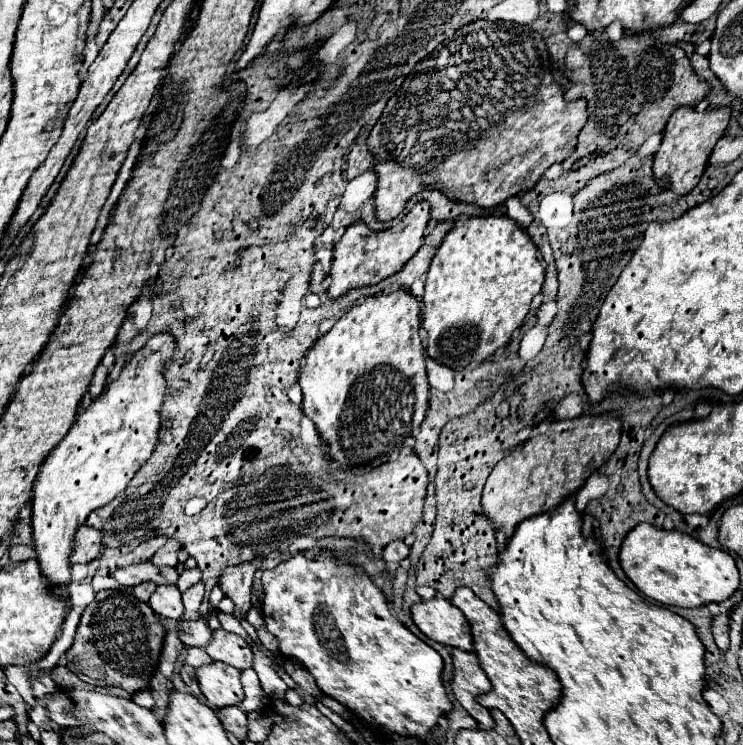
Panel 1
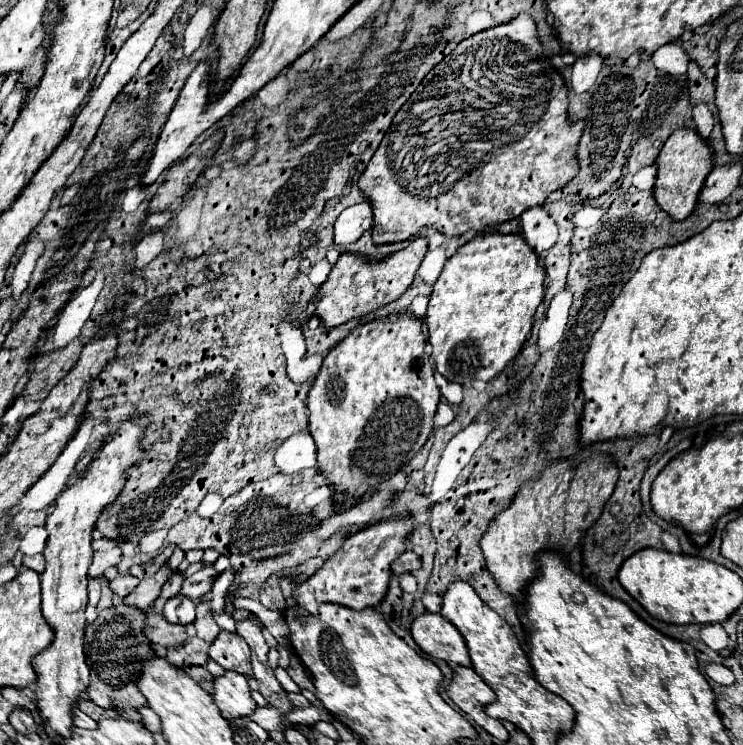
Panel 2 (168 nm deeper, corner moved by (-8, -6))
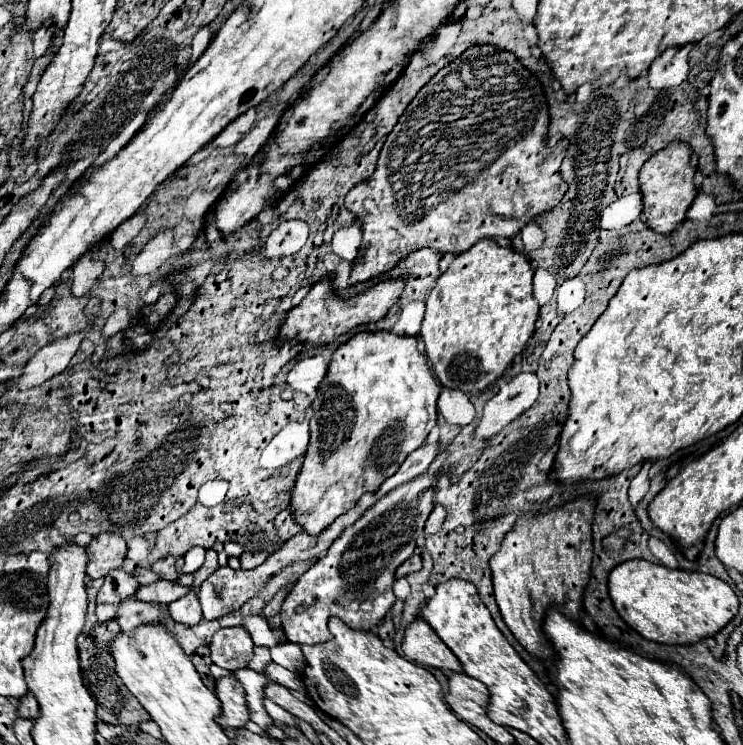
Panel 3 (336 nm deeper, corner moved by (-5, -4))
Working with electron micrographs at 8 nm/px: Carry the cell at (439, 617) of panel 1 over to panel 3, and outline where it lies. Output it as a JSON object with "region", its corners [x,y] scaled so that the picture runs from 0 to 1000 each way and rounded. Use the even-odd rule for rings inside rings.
{"region":[[[556,834],[542,855],[542,877],[550,887],[569,893],[569,895],[585,895],[594,901],[620,901],[620,890],[610,877],[602,871],[602,866],[583,850],[583,844],[569,834]]]}

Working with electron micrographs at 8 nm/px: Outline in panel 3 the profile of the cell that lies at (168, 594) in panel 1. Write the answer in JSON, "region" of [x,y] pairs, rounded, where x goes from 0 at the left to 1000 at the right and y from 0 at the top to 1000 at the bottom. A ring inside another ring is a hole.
{"region":[[[254,796],[254,799],[233,807],[227,812],[227,823],[238,836],[246,836],[246,839],[254,839],[254,842],[265,839],[273,831],[271,809],[268,809],[265,796]]]}

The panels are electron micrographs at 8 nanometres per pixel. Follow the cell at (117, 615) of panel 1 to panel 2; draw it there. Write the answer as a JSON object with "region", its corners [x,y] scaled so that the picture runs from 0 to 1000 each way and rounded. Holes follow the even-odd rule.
{"region":[[[153,812],[137,817],[127,836],[116,839],[113,855],[113,877],[116,890],[121,895],[121,919],[118,936],[140,949],[140,952],[170,952],[170,949],[191,949],[197,946],[194,933],[186,925],[186,909],[194,890],[210,885],[202,858],[194,852],[194,831],[197,823],[178,812]]]}

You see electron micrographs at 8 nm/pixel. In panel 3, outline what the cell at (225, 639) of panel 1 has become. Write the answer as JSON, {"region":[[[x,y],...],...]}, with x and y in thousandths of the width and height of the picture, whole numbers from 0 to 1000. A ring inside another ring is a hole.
{"region":[[[306,842],[295,844],[284,863],[284,887],[300,898],[319,901],[332,895],[341,882],[341,860],[330,842]]]}

